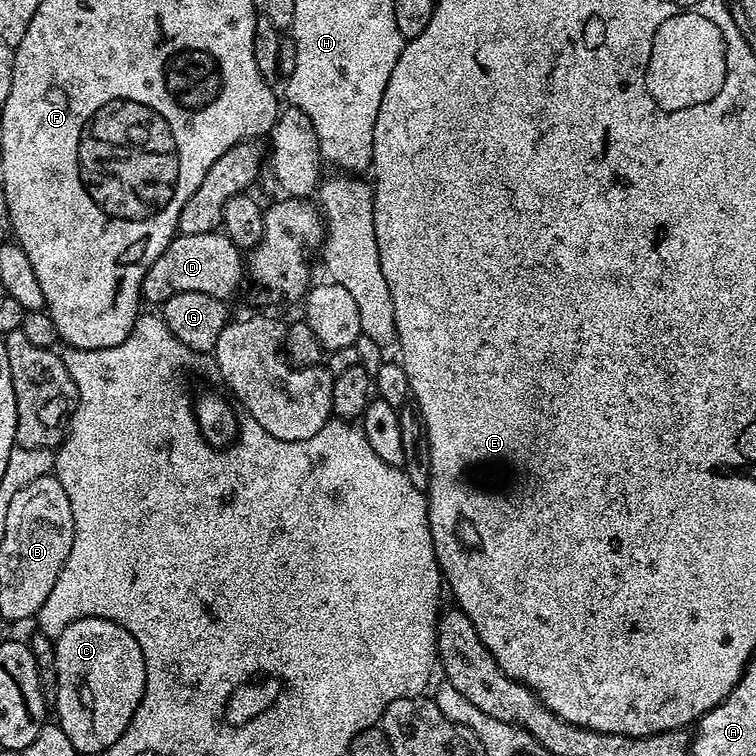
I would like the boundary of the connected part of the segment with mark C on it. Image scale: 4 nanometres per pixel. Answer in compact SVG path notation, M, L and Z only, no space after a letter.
M93 616L70 622L54 643L58 684L55 719L77 753L103 754L122 738L142 702L146 686L142 650L134 642L134 634L106 618Z

